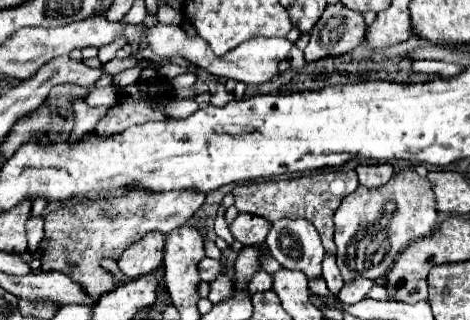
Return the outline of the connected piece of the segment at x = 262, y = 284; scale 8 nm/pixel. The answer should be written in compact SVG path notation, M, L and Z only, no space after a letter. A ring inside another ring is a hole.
M257 271L257 273L249 279L249 283L245 285L247 295L255 295L257 291L267 291L267 289L271 289L271 277L269 277L265 271Z

